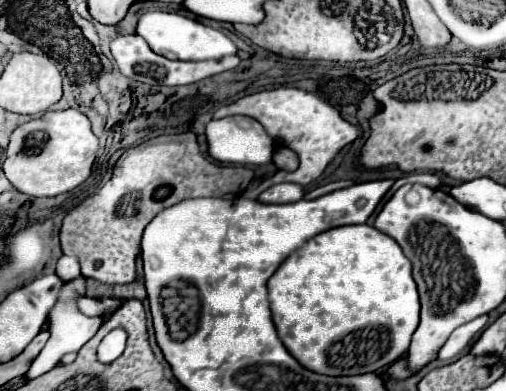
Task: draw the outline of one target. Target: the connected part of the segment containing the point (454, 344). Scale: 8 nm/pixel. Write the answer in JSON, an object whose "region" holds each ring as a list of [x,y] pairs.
{"region":[[[480,316],[480,318],[472,320],[472,322],[468,322],[468,324],[464,324],[464,326],[456,328],[456,330],[450,334],[448,342],[440,348],[438,360],[450,360],[450,358],[458,356],[458,354],[472,342],[472,338],[474,338],[478,332],[484,330],[486,322],[488,322],[488,316]]]}

